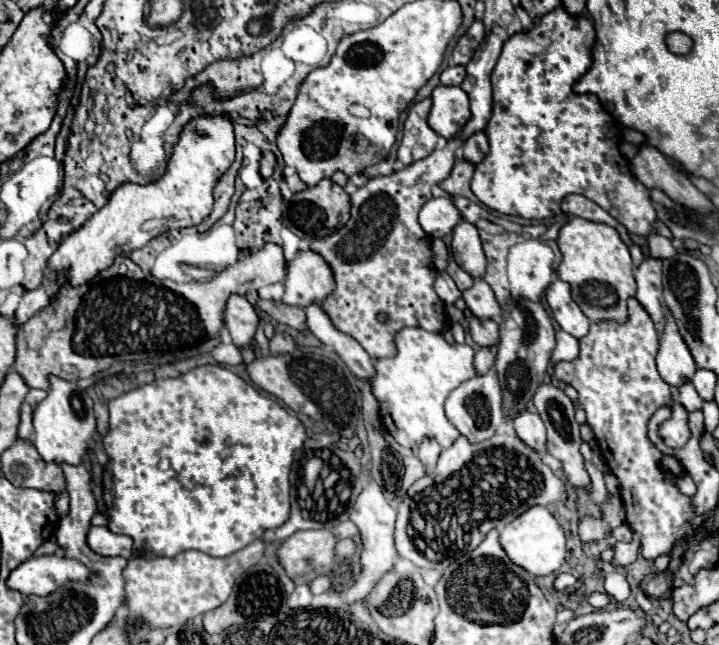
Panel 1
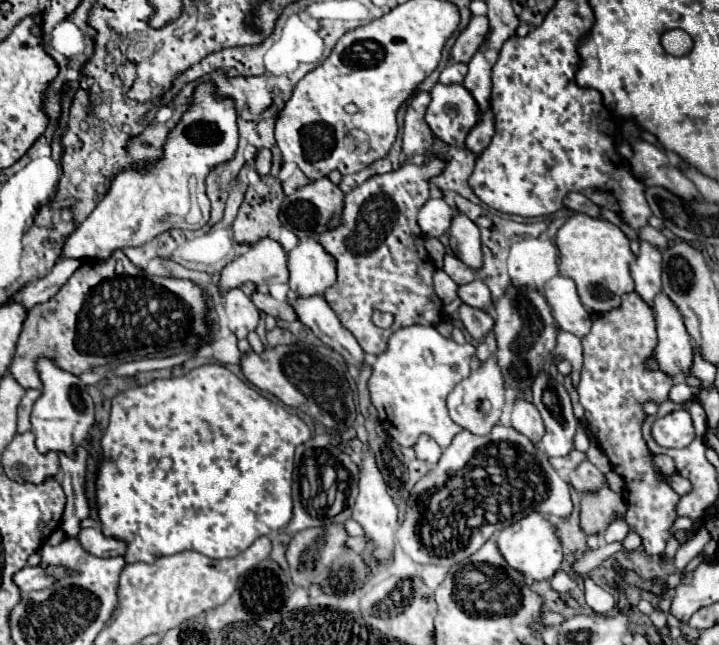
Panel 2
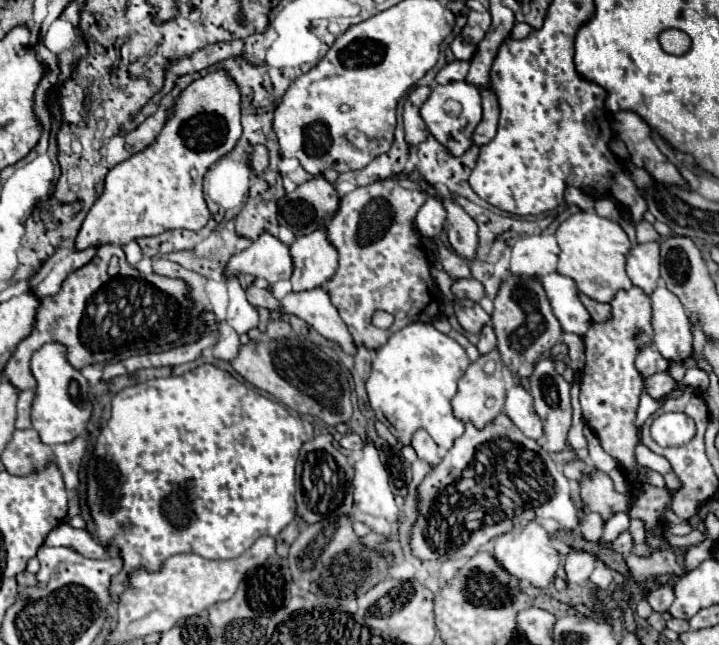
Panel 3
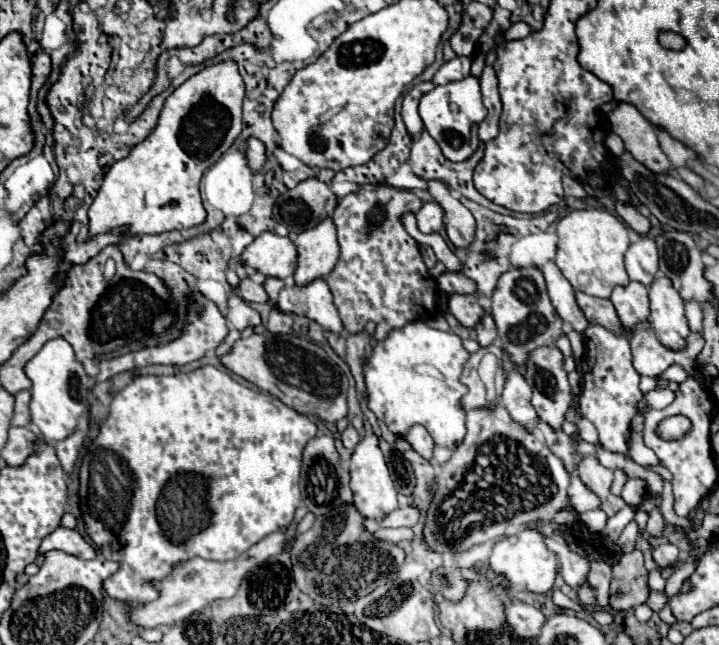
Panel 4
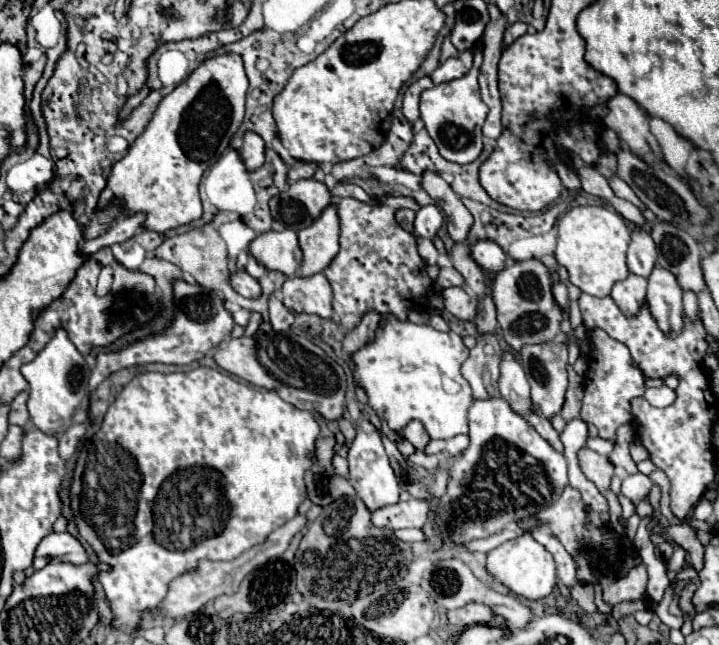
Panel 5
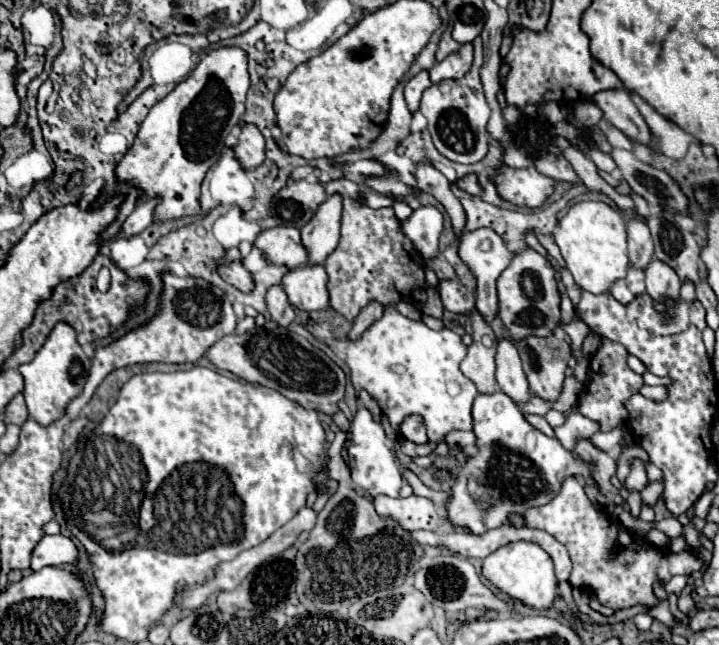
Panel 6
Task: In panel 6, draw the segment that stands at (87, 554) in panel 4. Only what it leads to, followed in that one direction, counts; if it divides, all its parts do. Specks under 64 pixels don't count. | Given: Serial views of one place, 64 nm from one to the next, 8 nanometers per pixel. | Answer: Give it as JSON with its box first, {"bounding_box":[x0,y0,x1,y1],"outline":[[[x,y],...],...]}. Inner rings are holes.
{"bounding_box":[32,534,78,570],"outline":[[[62,534],[44,536],[34,552],[32,552],[32,570],[42,570],[44,566],[62,566],[62,564],[76,564],[78,562],[78,548],[76,544]]]}

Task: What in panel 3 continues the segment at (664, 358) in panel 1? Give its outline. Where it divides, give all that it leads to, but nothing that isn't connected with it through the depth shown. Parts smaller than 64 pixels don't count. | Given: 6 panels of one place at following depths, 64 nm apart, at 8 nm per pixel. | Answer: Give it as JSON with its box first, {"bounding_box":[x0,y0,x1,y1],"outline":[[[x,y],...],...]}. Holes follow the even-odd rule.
{"bounding_box":[650,284,692,362],"outline":[[[662,284],[650,300],[656,350],[668,362],[688,362],[692,358],[692,332],[684,306]]]}

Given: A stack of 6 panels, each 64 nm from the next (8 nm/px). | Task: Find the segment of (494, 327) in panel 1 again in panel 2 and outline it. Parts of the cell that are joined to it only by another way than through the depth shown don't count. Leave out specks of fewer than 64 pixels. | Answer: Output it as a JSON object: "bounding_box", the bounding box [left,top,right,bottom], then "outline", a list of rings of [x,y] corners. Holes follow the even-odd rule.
{"bounding_box":[460,304,494,340],"outline":[[[466,304],[460,306],[460,320],[464,322],[466,330],[474,340],[484,340],[492,328],[494,328],[494,318],[486,312],[476,312],[476,308],[468,308]]]}

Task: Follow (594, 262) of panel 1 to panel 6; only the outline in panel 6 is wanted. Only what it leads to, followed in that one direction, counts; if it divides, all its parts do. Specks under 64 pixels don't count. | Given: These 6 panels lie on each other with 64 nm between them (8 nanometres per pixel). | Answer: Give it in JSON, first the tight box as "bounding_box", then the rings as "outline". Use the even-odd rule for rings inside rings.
{"bounding_box":[554,202,628,294],"outline":[[[578,202],[568,214],[558,222],[554,230],[560,254],[574,276],[574,282],[592,294],[608,292],[610,286],[624,278],[628,272],[628,252],[626,252],[626,222],[604,202]],[[576,254],[576,256],[572,256]]]}

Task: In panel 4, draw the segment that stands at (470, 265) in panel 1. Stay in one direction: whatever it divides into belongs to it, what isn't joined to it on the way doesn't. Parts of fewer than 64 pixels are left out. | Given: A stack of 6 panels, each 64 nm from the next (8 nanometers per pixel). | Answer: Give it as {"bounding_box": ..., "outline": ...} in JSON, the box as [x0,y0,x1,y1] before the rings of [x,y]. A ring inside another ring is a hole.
{"bounding_box":[428,180,476,250],"outline":[[[438,180],[428,182],[428,192],[444,208],[444,224],[450,242],[460,250],[468,250],[476,232],[476,220],[470,210],[464,208],[460,200],[450,194],[448,186]]]}

